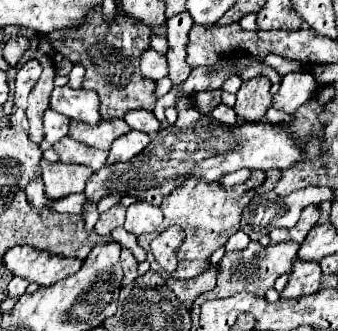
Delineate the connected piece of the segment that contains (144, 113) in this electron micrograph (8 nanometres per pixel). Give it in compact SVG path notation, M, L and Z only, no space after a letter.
M132 110L132 112L126 112L124 122L132 130L140 130L140 132L146 132L146 134L154 134L154 132L160 130L160 122L154 116L154 112L150 112L150 110Z

